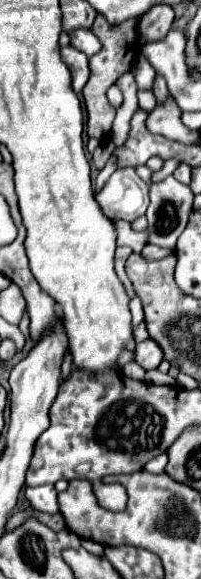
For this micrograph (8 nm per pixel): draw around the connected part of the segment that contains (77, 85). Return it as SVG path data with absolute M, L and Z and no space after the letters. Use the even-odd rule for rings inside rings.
M70 45L62 47L60 55L62 55L62 61L68 65L68 69L72 73L72 89L74 89L76 95L80 95L80 91L86 85L88 75L90 75L90 71L88 71L88 57L84 53L80 53L78 49L70 47Z

